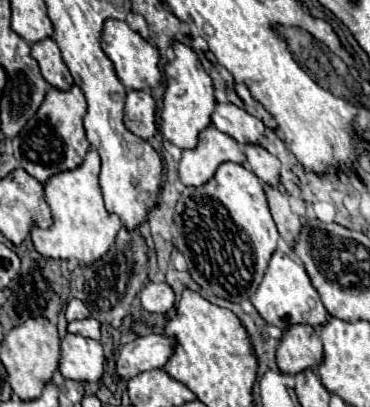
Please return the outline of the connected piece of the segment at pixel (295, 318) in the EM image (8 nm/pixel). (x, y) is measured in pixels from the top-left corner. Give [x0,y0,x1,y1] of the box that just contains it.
[251,251,329,331]

